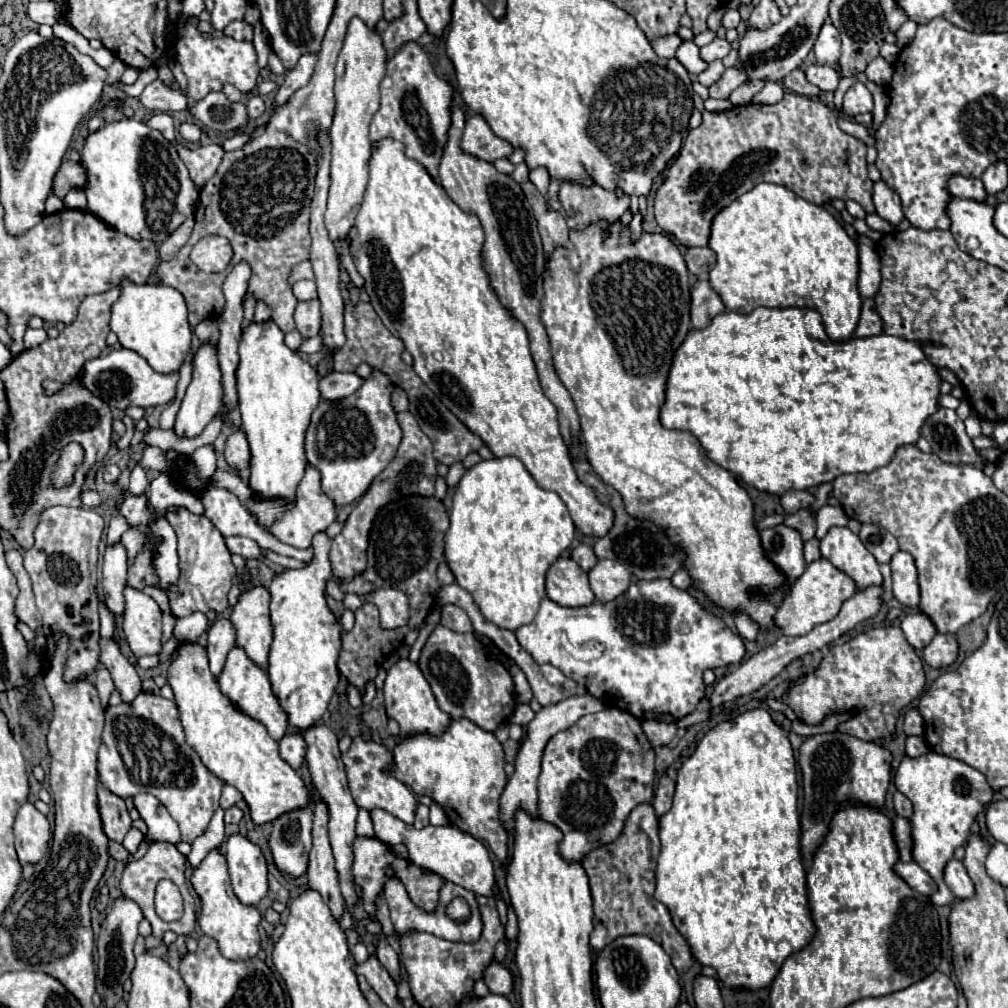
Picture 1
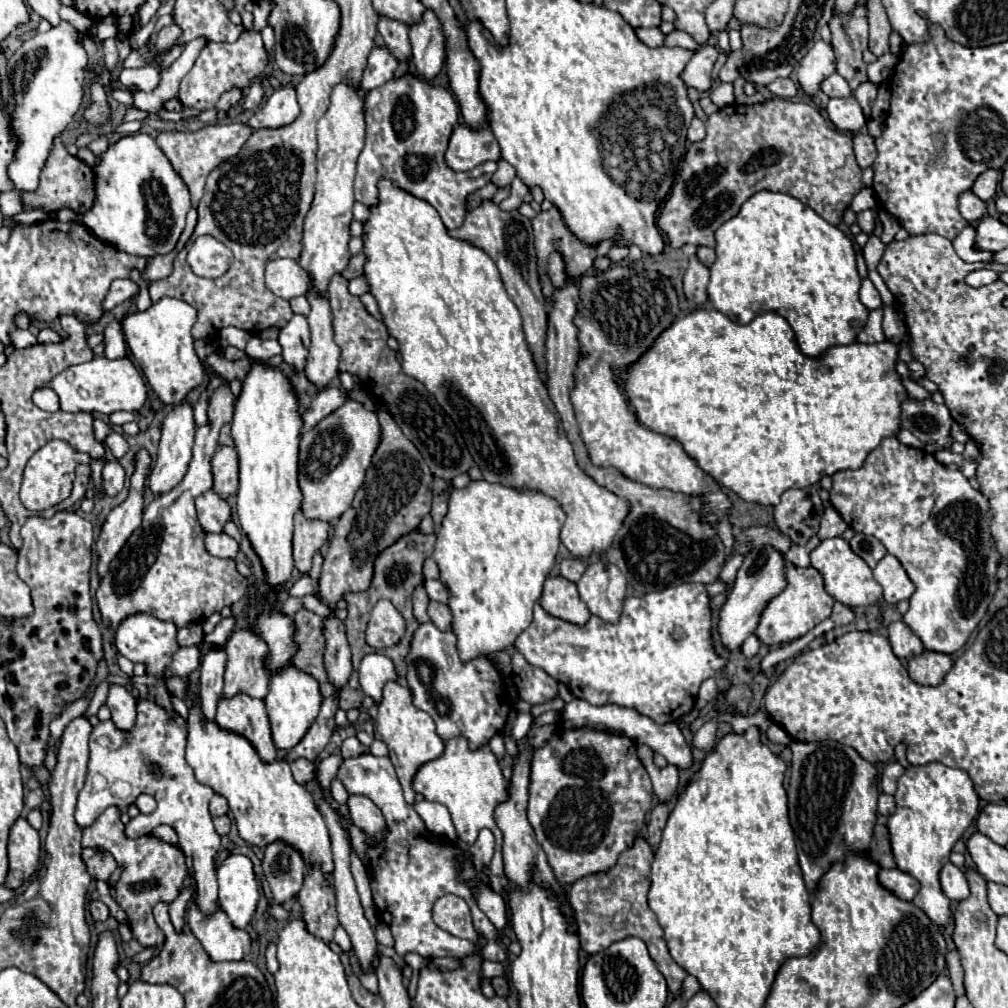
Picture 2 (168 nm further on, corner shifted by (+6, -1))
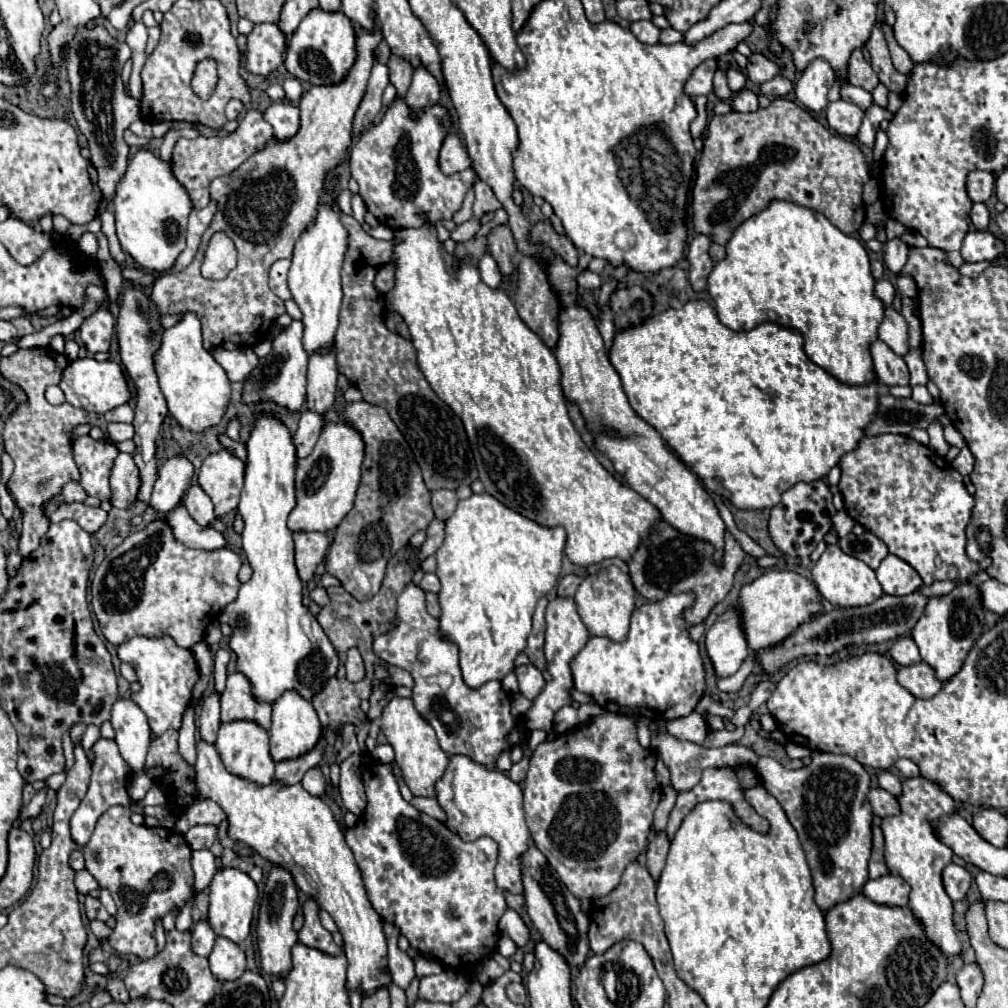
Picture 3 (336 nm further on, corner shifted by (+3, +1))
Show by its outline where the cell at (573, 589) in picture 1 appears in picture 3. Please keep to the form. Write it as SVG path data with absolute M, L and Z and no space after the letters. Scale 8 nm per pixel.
M551 596L547 612L547 632L545 632L545 660L547 660L547 672L551 674L551 680L543 686L539 696L533 698L531 708L523 714L523 728L527 732L533 730L545 730L549 732L553 726L553 718L559 708L569 706L573 702L571 698L571 688L573 688L573 674L571 674L571 660L579 654L579 650L587 644L587 628L583 628L583 622L579 620L579 614L575 612L575 602L571 598L559 598Z

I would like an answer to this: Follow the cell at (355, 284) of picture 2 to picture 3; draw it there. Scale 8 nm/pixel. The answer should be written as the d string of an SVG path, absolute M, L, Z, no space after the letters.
M391 260L391 268L389 266L383 266L377 274L377 280L375 280L375 286L379 288L381 294L387 294L393 286L395 286L395 262Z

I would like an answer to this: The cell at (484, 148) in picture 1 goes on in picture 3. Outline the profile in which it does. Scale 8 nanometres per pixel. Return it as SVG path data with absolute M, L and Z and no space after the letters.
M447 134L439 152L439 168L443 174L457 174L471 166L469 154L455 134Z

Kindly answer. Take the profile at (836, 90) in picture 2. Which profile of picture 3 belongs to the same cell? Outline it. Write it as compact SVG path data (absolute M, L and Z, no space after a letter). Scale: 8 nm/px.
M843 84L841 86L841 98L847 100L847 102L853 102L857 104L861 110L867 110L871 104L873 104L873 96L863 90L863 88L855 88L851 84Z

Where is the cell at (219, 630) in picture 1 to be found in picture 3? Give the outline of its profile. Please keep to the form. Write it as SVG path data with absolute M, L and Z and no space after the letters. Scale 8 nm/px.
M213 692L211 696L205 696L201 702L201 712L199 712L199 736L201 736L201 740L207 744L215 744L219 726L221 726L219 696Z

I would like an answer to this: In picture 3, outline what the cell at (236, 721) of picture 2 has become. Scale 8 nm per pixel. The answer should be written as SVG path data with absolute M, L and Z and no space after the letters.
M247 720L221 724L215 748L221 756L227 772L231 772L239 778L247 778L247 780L255 782L257 786L271 784L273 772L275 772L275 762L271 760L271 754L269 754L269 734L263 728L259 728L259 724L247 722Z

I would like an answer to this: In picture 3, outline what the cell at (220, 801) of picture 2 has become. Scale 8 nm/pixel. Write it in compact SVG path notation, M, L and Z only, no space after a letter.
M197 800L189 808L183 810L183 814L179 816L179 820L175 824L175 830L185 834L189 828L193 828L197 824L213 824L213 826L217 826L223 820L225 820L223 810L215 802L211 802L211 800Z

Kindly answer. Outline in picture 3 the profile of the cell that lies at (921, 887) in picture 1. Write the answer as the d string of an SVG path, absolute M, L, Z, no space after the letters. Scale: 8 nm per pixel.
M893 874L881 876L879 880L869 880L863 886L863 894L875 902L875 904L885 904L885 906L907 906L911 886Z

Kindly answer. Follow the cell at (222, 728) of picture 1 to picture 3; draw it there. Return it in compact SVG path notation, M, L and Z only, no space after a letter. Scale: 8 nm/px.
M203 740L197 742L195 784L199 796L213 800L225 812L229 838L251 846L265 860L283 866L293 874L297 888L307 896L315 896L315 902L331 914L343 936L343 952L349 962L347 990L359 990L361 994L371 996L379 988L387 988L393 978L387 966L383 920L367 898L361 870L325 800L311 796L301 784L283 788L281 784L271 782L269 786L259 788L249 780L231 776L223 768L215 746Z

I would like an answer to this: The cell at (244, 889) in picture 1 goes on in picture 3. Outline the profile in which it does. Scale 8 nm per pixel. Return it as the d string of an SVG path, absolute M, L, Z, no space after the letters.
M219 866L211 886L209 886L209 926L219 938L227 938L235 944L241 944L251 932L251 918L253 908L257 904L257 886L255 882L237 868L225 868Z

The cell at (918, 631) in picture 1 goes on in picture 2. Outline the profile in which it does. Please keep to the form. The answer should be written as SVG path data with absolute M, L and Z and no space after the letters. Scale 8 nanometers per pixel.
M902 620L900 622L892 622L888 626L888 640L892 644L892 650L894 654L900 658L900 660L910 660L912 656L920 654L920 650L924 650L922 646L922 640L916 636L916 632L904 624Z

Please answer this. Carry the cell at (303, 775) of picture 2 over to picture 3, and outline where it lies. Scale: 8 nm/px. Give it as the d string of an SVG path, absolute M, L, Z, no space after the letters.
M311 768L311 772L307 772L307 776L303 776L301 780L303 788L313 794L313 796L325 796L325 790L327 790L327 780L325 776L321 774L319 768Z

